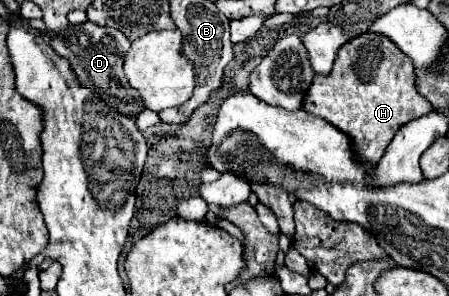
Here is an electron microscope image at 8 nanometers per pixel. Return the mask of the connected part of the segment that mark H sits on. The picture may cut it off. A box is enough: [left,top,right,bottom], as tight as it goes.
[303,32,433,164]

